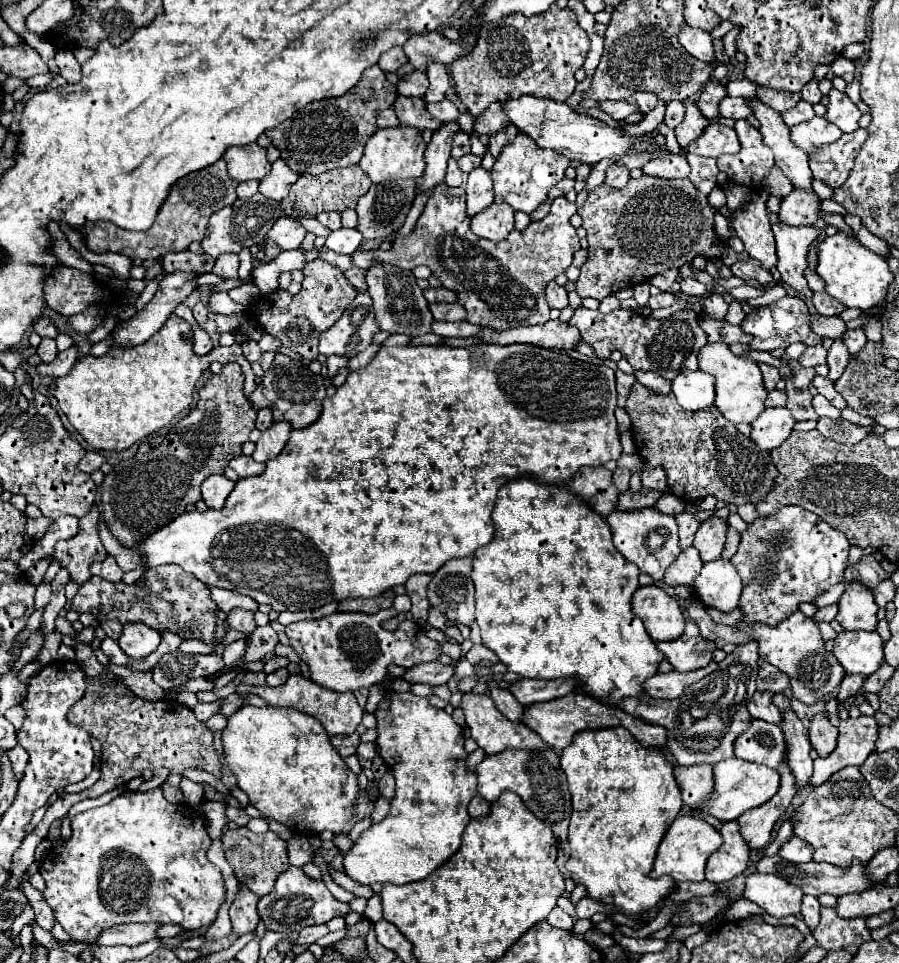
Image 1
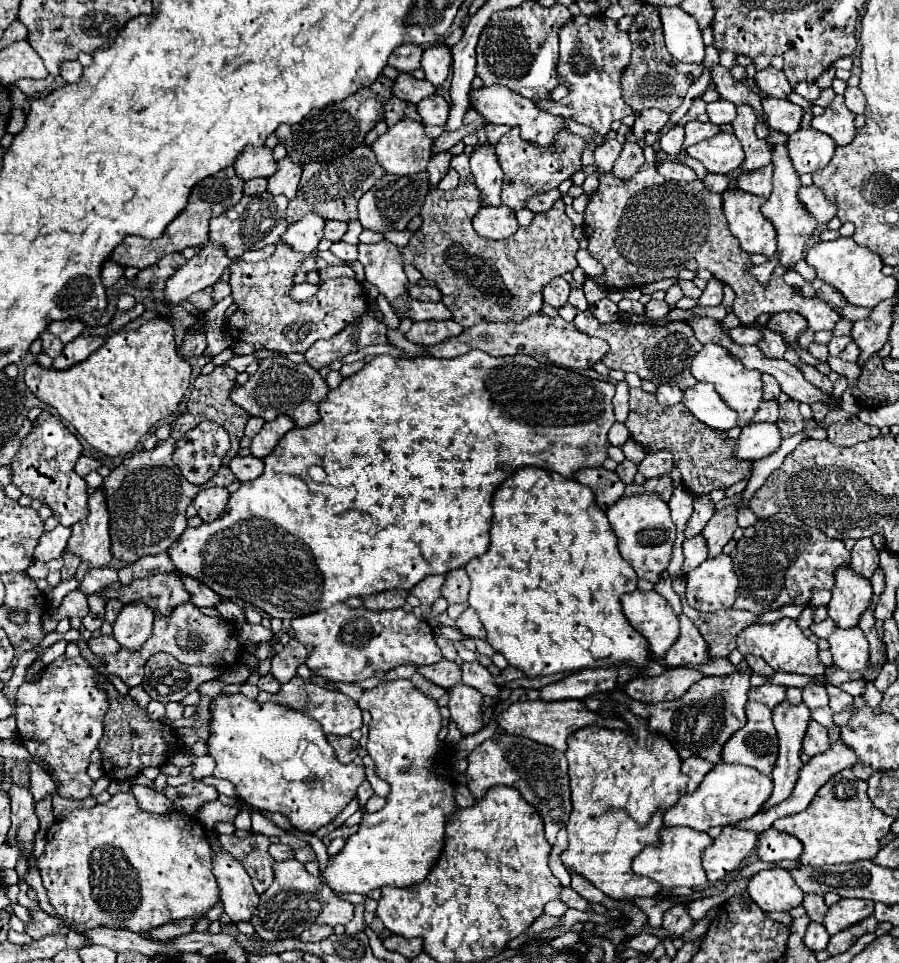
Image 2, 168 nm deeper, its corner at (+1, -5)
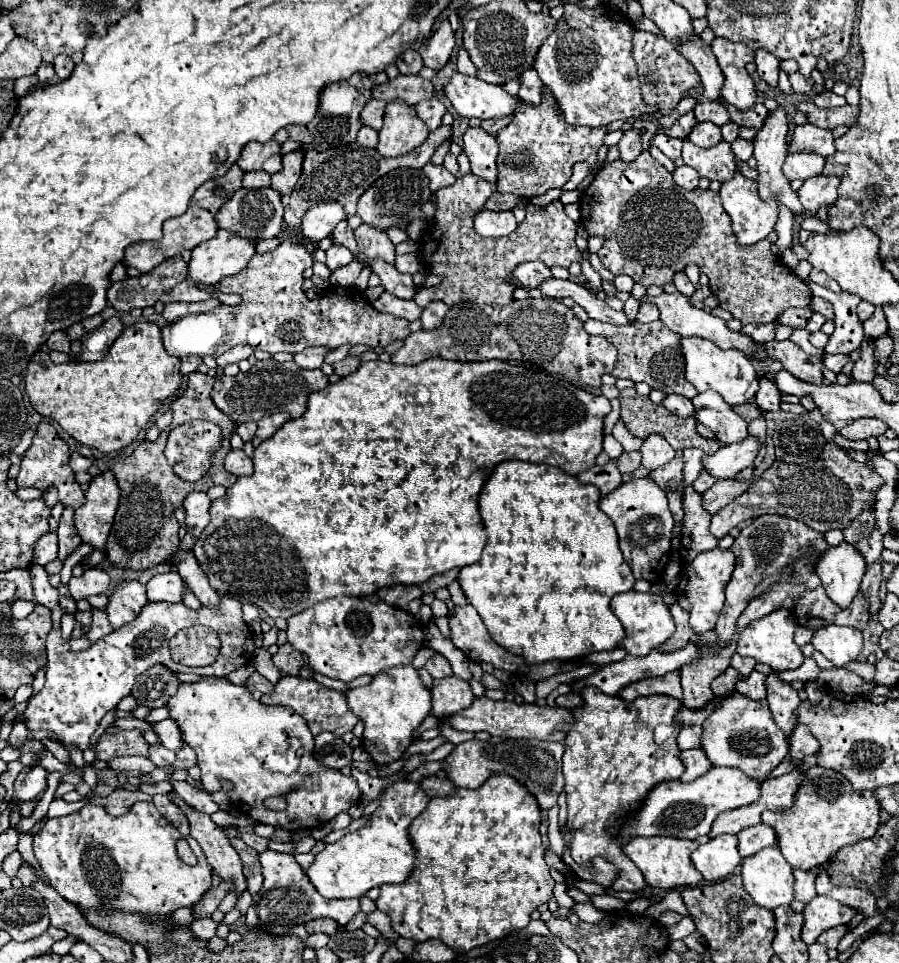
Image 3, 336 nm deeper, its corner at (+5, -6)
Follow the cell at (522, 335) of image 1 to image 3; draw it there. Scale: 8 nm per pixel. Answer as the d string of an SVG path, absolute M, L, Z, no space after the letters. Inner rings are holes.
M526 298L514 300L502 308L496 304L456 304L448 310L444 326L410 334L404 346L392 354L392 362L420 364L432 356L458 362L532 362L552 374L564 376L570 382L602 386L600 378L614 370L618 350L604 336L590 336L584 330L584 322L578 320L572 308L562 302Z

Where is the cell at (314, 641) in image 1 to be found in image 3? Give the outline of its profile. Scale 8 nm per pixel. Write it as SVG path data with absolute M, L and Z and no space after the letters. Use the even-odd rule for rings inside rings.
M358 596L322 600L322 604L314 604L314 608L290 616L286 634L288 642L308 656L308 666L312 670L346 684L362 674L376 676L386 668L412 664L424 640L418 620L406 610Z

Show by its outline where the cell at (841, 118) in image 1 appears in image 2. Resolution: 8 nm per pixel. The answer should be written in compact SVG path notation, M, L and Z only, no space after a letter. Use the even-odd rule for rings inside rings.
M836 95L830 107L820 117L812 119L812 127L828 133L838 145L848 145L856 135L854 113L846 107L842 95Z

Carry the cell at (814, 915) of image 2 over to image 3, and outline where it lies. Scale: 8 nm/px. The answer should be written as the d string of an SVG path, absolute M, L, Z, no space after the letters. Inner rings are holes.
M812 766L806 770L804 782L798 786L794 804L786 812L764 812L762 822L774 828L780 852L788 864L796 868L794 898L808 904L816 896L816 876L806 870L828 862L828 858L842 846L854 844L862 838L872 838L880 824L880 804L874 798L874 790L854 790L842 774L822 766Z

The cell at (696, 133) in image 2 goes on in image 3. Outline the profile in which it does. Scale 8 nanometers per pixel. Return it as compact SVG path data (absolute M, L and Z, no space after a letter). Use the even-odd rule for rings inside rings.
M700 122L694 126L694 130L690 132L688 140L696 146L702 146L702 148L708 148L708 146L714 146L722 140L722 134L720 134L720 128L712 122Z

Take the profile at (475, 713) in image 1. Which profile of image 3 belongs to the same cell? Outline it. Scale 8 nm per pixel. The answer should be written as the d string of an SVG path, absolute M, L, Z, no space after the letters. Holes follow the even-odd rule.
M454 674L448 676L446 680L434 680L430 694L432 694L432 714L436 718L452 716L468 708L474 700L470 684Z

